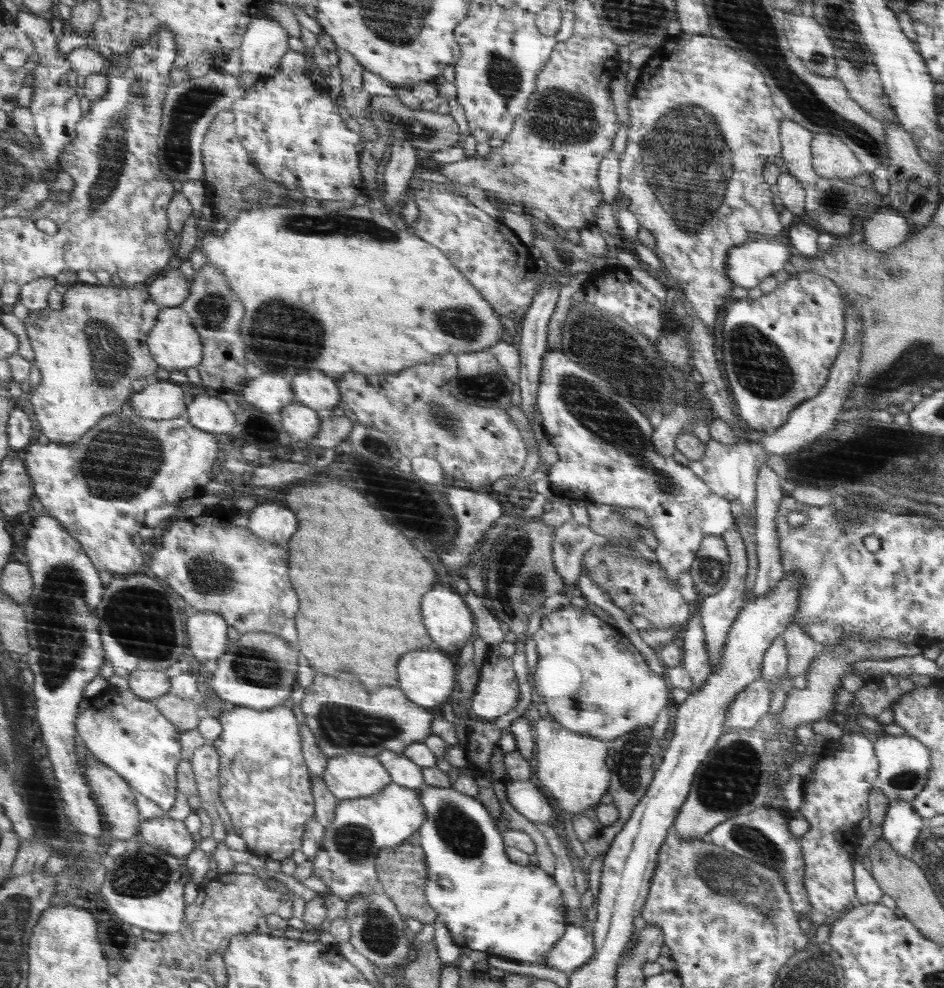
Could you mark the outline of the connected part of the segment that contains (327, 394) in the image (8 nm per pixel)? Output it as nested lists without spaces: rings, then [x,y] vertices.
[[[310,370],[292,380],[296,402],[320,413],[320,408],[334,408],[340,402],[341,389],[331,376],[320,370]]]

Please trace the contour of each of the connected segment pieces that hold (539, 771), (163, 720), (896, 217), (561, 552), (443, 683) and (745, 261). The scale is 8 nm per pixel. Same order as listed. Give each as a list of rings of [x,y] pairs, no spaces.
[[[548,715],[534,723],[535,769],[533,779],[558,801],[558,809],[570,814],[571,820],[588,807],[602,804],[602,794],[610,782],[610,770],[606,766],[608,746],[601,739],[566,729]]]
[[[110,686],[83,707],[77,729],[90,753],[128,779],[135,792],[155,800],[166,812],[174,809],[180,791],[178,766],[185,760],[184,732],[162,713],[156,700],[139,697],[131,688],[120,691]]]
[[[889,206],[870,214],[862,224],[863,242],[879,251],[898,247],[898,244],[904,243],[904,239],[908,239],[913,234],[910,222]]]
[[[573,519],[564,522],[555,530],[552,540],[552,560],[555,571],[563,578],[566,586],[577,584],[584,553],[592,546],[604,547],[607,542],[608,538],[595,534]]]
[[[438,649],[418,650],[406,654],[402,662],[398,662],[398,674],[402,674],[402,682],[398,682],[410,701],[416,705],[432,709],[438,704],[442,704],[454,690],[456,678],[454,678],[454,662]]]
[[[780,237],[759,238],[731,250],[728,273],[734,286],[750,289],[776,270],[782,270],[790,258],[790,248]]]

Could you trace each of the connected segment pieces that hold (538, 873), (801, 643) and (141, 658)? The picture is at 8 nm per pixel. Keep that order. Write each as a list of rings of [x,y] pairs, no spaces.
[[[423,786],[421,803],[425,806],[426,820],[421,825],[417,843],[426,851],[429,863],[429,885],[426,898],[430,906],[442,916],[456,946],[485,952],[488,956],[510,961],[547,966],[547,955],[557,946],[566,933],[566,906],[560,888],[552,876],[541,867],[519,865],[504,852],[500,832],[492,824],[492,816],[473,795],[454,788]]]
[[[797,622],[786,626],[782,636],[786,643],[787,668],[788,673],[792,676],[790,678],[792,690],[796,689],[794,677],[806,675],[806,672],[810,670],[809,666],[812,665],[814,657],[822,652],[823,645],[814,641]]]
[[[146,574],[118,576],[108,585],[98,614],[101,615],[102,636],[108,662],[118,668],[167,671],[180,662],[188,648],[189,616],[182,616],[182,606],[170,594],[170,583]]]

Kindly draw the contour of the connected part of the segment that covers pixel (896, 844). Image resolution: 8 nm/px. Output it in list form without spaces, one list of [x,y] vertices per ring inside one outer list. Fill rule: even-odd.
[[[892,799],[889,804],[881,836],[898,854],[910,858],[924,828],[924,818],[917,813],[912,801]]]

